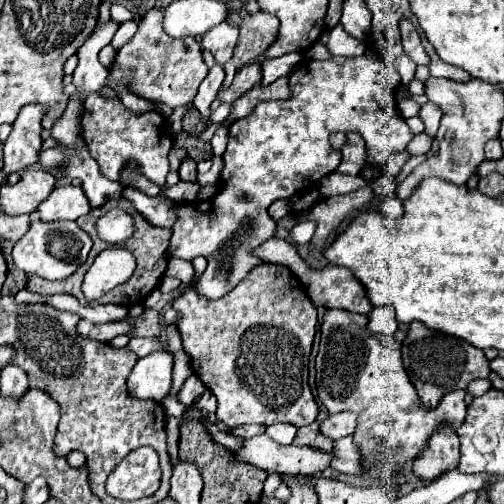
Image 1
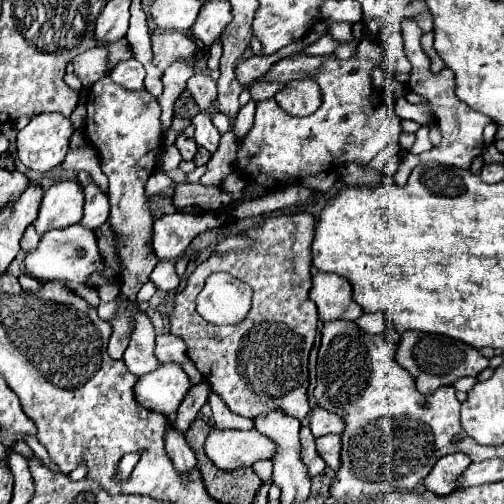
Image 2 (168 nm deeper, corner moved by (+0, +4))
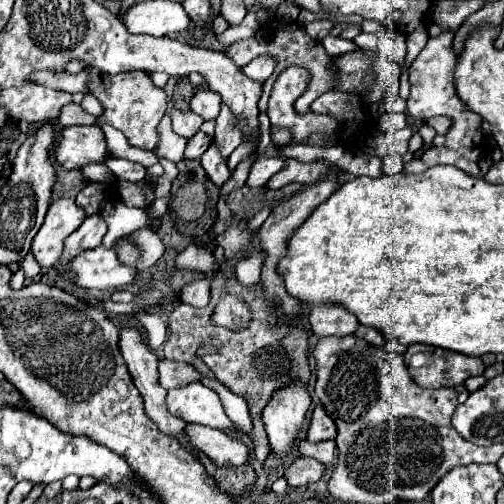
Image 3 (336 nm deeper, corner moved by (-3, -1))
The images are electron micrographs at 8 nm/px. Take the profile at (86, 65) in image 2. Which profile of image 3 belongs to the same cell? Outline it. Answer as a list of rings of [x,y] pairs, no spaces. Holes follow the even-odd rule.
[[[43,70],[43,72],[37,72],[31,76],[31,80],[35,82],[41,82],[41,84],[47,84],[49,88],[55,88],[55,90],[65,90],[65,92],[83,92],[87,94],[87,82],[89,82],[89,72],[83,70],[79,74],[69,74],[69,72],[51,72],[51,70]]]

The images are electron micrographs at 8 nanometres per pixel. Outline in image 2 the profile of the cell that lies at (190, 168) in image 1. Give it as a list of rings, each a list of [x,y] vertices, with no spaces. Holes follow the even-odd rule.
[[[184,133],[178,135],[178,139],[176,139],[176,147],[178,147],[182,159],[186,159],[186,161],[192,161],[192,157],[194,157],[196,151],[198,151],[198,143],[196,143],[194,139],[188,139]]]

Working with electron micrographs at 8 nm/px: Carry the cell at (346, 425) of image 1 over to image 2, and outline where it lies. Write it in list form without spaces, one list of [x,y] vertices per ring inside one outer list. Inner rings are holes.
[[[314,407],[312,415],[310,415],[310,431],[312,431],[314,437],[328,435],[328,433],[342,433],[344,421],[338,415],[328,413],[322,407]]]

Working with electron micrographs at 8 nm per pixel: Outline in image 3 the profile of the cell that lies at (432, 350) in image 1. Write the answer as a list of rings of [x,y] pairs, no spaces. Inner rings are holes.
[[[411,344],[407,348],[405,362],[409,362],[409,358],[415,352],[431,352],[433,354],[433,362],[413,370],[411,368],[411,378],[425,390],[429,388],[441,388],[441,386],[457,386],[463,384],[467,378],[471,376],[481,376],[485,372],[485,364],[481,362],[481,358],[471,358],[471,356],[463,356],[459,352],[451,352],[445,348],[435,348],[435,346],[427,346],[427,344]]]

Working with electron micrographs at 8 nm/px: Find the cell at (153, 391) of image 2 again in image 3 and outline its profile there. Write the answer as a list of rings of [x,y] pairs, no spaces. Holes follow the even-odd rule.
[[[199,382],[171,388],[167,394],[167,404],[169,412],[173,416],[183,418],[185,422],[203,424],[219,430],[235,428],[233,422],[227,418],[227,414],[223,412],[219,396]]]

